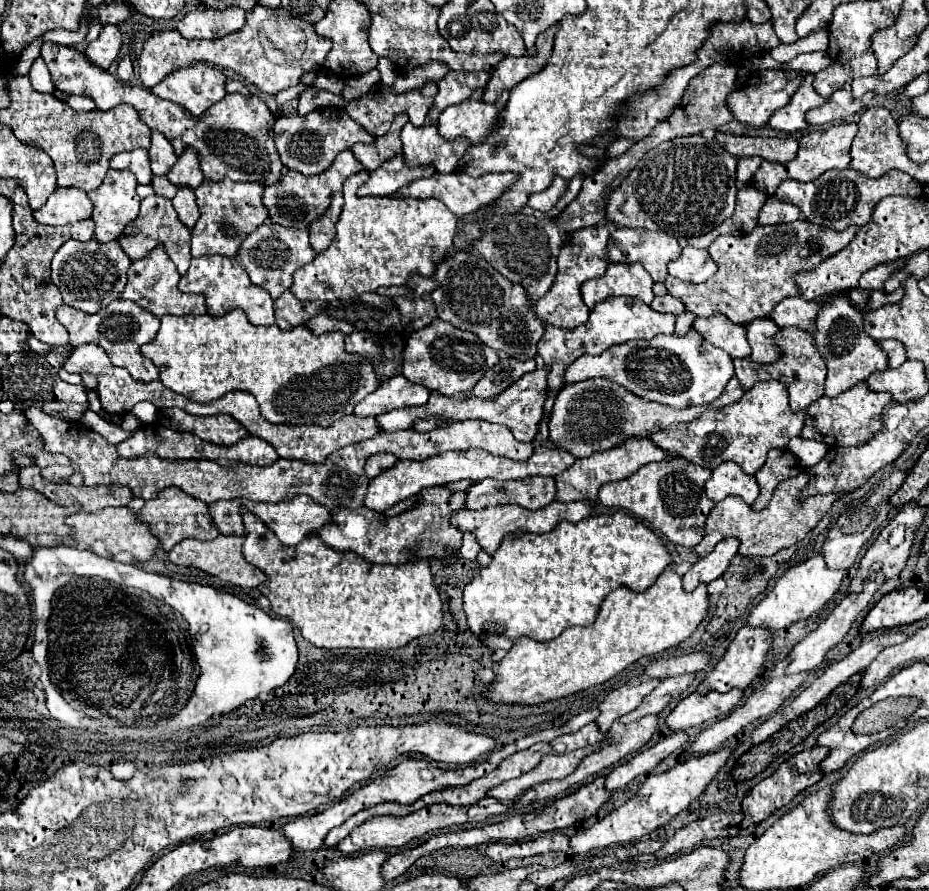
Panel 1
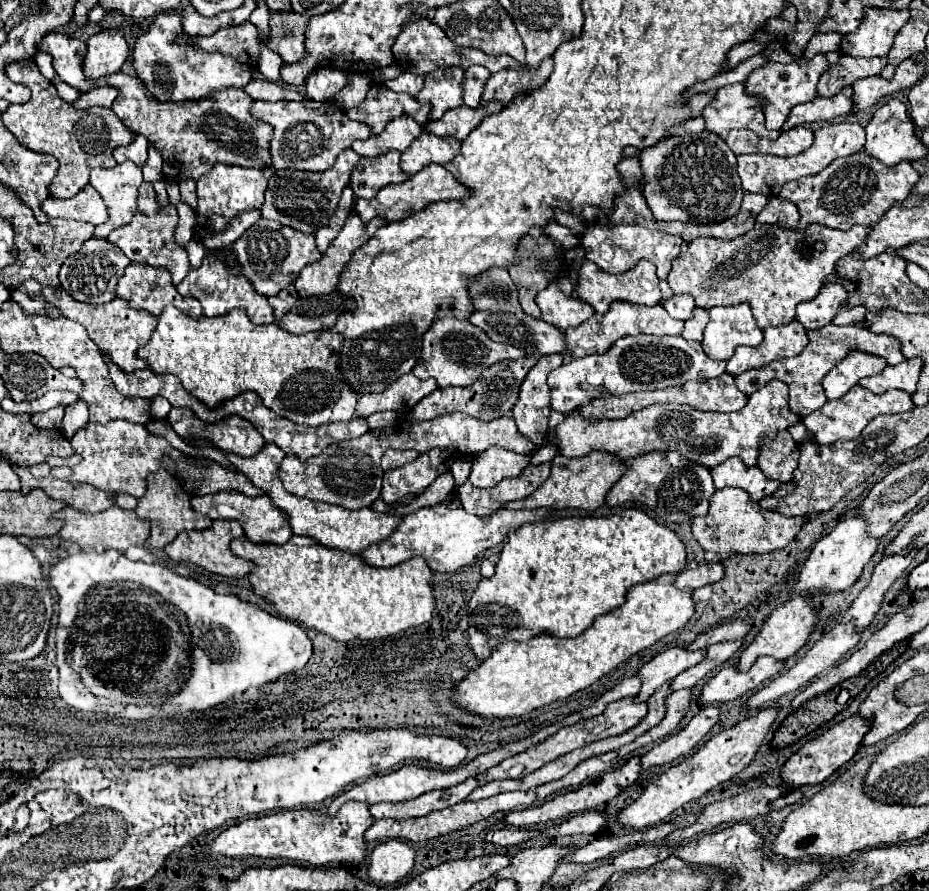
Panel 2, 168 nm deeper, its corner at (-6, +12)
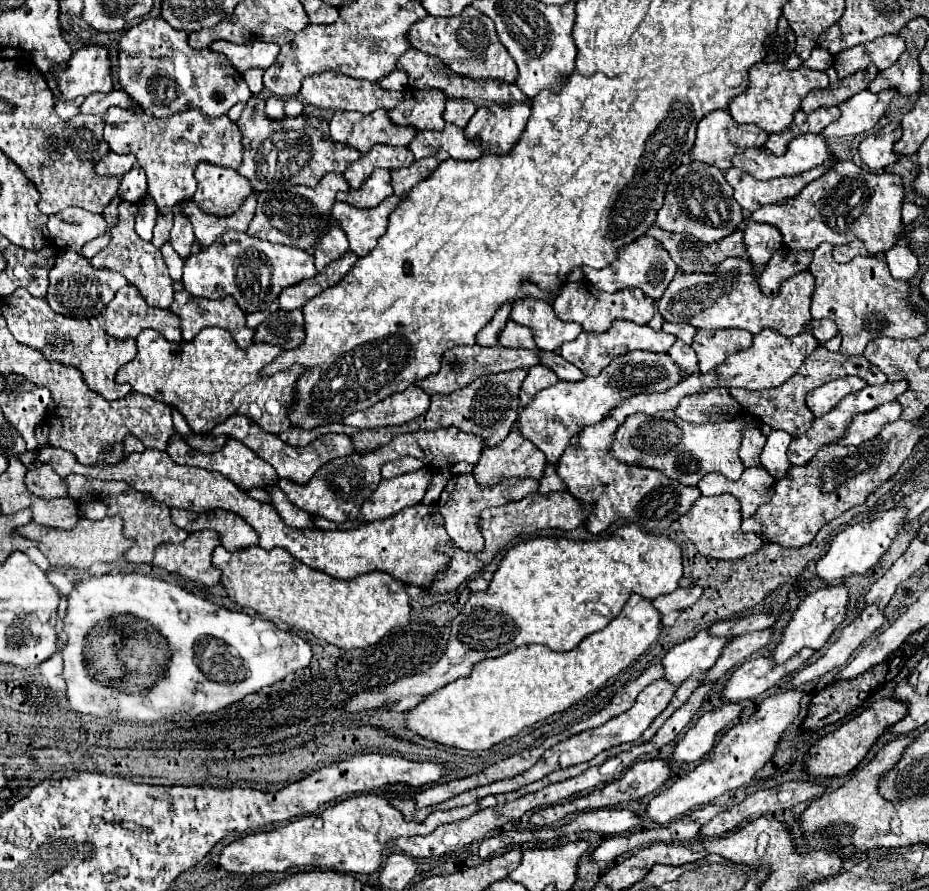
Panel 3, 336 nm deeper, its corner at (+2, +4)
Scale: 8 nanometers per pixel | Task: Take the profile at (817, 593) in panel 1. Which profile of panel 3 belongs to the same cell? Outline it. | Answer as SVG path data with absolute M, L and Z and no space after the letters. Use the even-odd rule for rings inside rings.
M889 509L889 511L877 513L873 519L855 523L843 531L835 533L831 537L829 551L817 561L817 577L821 581L825 581L827 585L835 585L845 577L867 573L879 561L879 557L889 549L891 539L897 535L903 517L905 517L905 509Z

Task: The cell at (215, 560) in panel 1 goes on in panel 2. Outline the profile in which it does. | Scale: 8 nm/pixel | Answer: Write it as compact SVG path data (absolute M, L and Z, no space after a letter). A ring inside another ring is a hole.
M217 519L213 521L213 525L205 531L181 531L173 543L169 543L163 551L173 559L173 561L191 561L211 573L217 573L217 575L225 575L225 577L245 577L253 565L249 565L249 561L245 559L239 559L235 557L231 551L229 551L229 543L237 537L243 535L243 529L239 525L239 521L233 521L233 519Z

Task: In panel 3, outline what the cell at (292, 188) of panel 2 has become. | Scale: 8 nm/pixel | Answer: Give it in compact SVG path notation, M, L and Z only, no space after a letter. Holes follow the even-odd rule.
M327 173L315 189L307 189L303 185L291 187L287 191L265 191L257 193L257 209L255 217L247 229L247 235L259 237L271 243L281 243L281 245L291 245L309 251L317 237L327 229L329 219L331 219L331 209L335 205L335 195L337 191L349 189L349 183L345 181L343 175L339 173Z

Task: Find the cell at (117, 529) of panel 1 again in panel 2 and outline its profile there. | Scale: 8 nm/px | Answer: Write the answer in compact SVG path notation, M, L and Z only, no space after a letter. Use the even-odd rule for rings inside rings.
M113 505L107 511L95 513L95 515L81 513L73 507L63 507L61 511L57 511L57 519L63 521L61 531L57 533L59 539L69 541L69 543L77 543L81 549L103 547L103 549L117 549L117 551L125 553L127 547L131 547L131 545L143 547L145 541L149 539L149 521L139 519L135 511L125 511L125 509L119 509L117 505Z

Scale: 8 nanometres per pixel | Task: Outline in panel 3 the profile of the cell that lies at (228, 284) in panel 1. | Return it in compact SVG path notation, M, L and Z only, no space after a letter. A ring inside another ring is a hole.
M175 293L175 301L169 307L173 313L177 313L181 317L181 333L183 333L183 341L191 341L201 329L205 327L221 327L231 331L233 339L237 341L237 345L241 349L247 349L253 343L255 331L247 327L245 319L247 315L239 309L239 305L235 303L233 297L221 297L221 299L205 299L205 297L193 297L191 293Z

